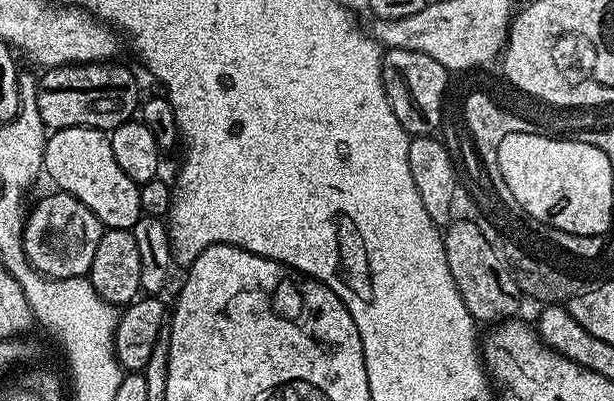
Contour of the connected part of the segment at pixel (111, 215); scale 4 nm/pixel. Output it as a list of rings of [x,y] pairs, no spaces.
[[[70,127],[57,129],[44,144],[45,174],[52,176],[57,190],[77,197],[98,218],[101,226],[109,229],[134,228],[141,217],[140,186],[118,167],[118,159],[114,159],[114,147],[111,136],[102,129],[86,127]]]

